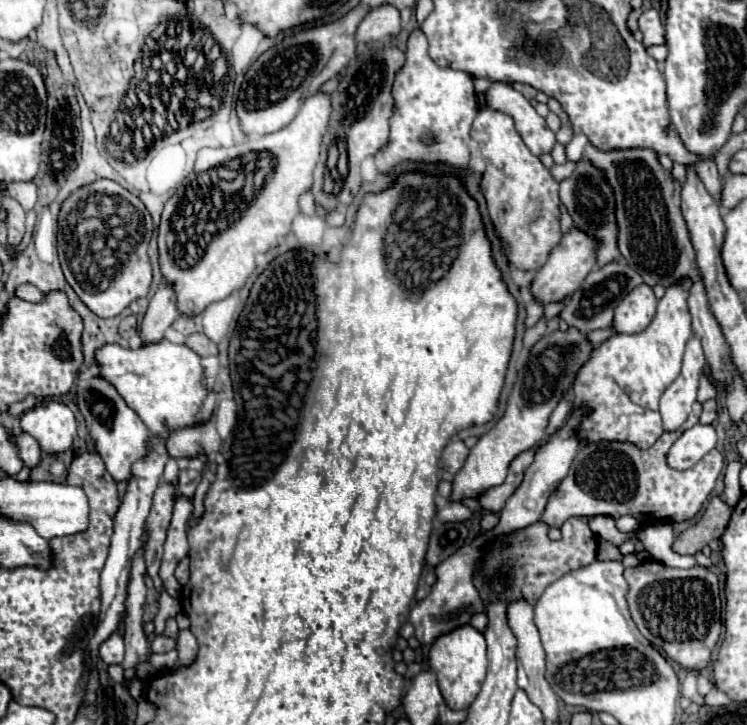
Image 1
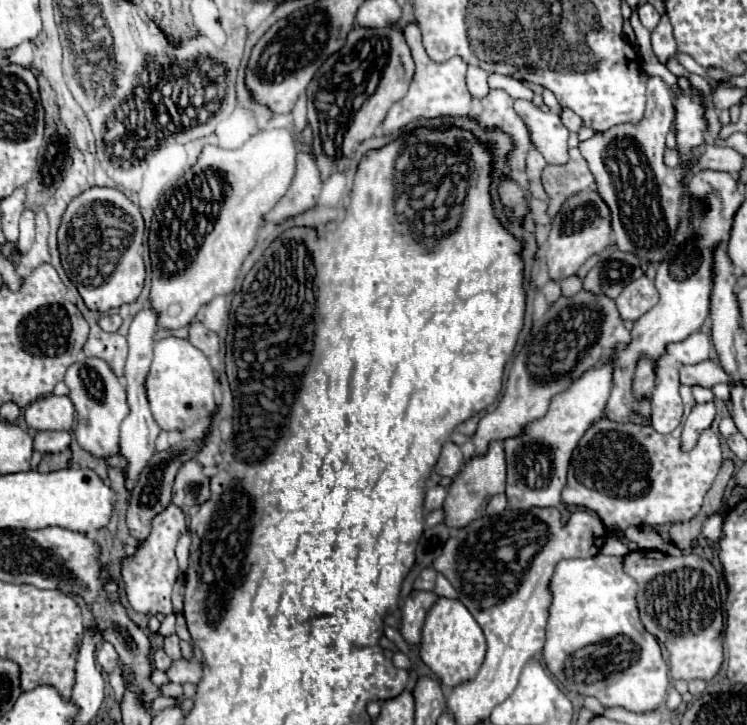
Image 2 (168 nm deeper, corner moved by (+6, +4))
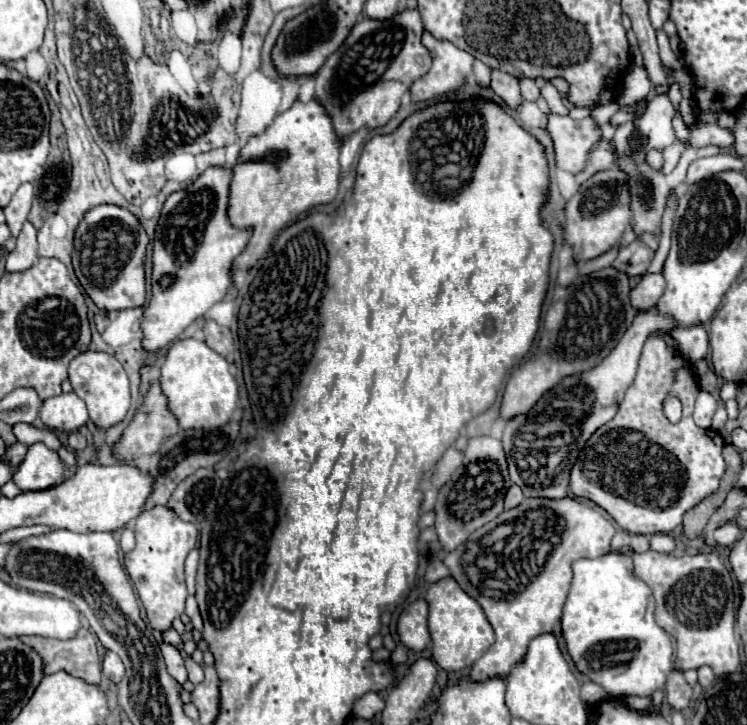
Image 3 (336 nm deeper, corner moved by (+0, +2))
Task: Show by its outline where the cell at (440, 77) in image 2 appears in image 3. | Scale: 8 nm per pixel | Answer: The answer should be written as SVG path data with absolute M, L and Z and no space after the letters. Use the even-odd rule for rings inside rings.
M424 32L422 44L432 54L432 68L410 86L412 102L452 98L470 74L474 56L456 48L448 40L436 40L430 32Z

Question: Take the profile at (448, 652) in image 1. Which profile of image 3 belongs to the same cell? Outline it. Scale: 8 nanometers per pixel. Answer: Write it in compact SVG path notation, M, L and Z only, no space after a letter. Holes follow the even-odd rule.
M452 576L442 578L438 582L428 584L426 592L428 602L428 628L432 634L432 656L438 666L446 672L456 672L470 668L492 644L494 644L494 630L472 596L468 596Z

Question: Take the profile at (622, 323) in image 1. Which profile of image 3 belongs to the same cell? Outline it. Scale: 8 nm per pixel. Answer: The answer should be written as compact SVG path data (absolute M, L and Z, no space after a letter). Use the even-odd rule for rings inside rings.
M646 274L640 280L640 284L636 288L632 288L632 292L630 292L632 306L636 310L654 308L658 298L664 294L664 288L666 288L666 282L664 282L662 274Z

